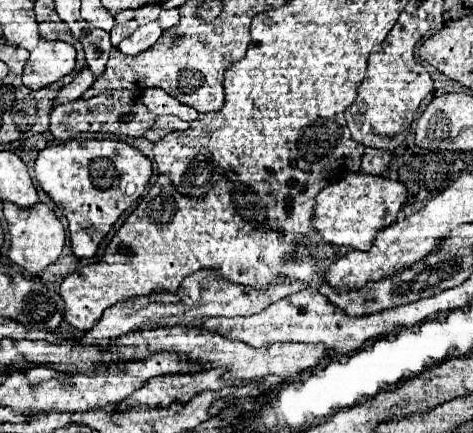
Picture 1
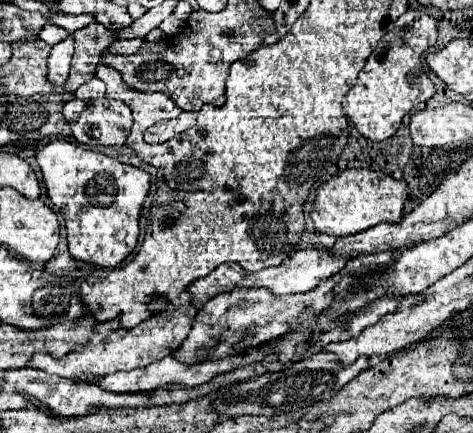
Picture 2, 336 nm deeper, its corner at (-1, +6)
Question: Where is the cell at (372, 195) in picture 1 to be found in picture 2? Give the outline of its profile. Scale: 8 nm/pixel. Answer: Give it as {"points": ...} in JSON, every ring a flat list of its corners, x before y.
{"points":[[346,169,318,187,310,215,316,231,334,237,346,237,362,233,378,223,398,223,402,219,402,207,406,199,406,181,396,181,390,175,370,169]]}

